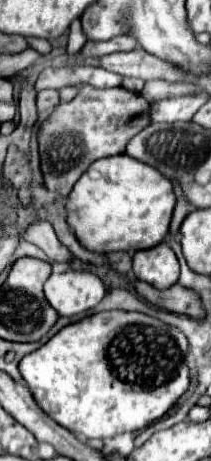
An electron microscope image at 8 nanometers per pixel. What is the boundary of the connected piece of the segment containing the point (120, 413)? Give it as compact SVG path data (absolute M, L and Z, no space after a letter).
M101 311L63 327L37 351L25 355L19 363L19 371L37 405L53 421L83 441L97 441L125 431L145 429L167 413L189 387L189 367L185 365L185 355L187 337L183 331L137 311Z

